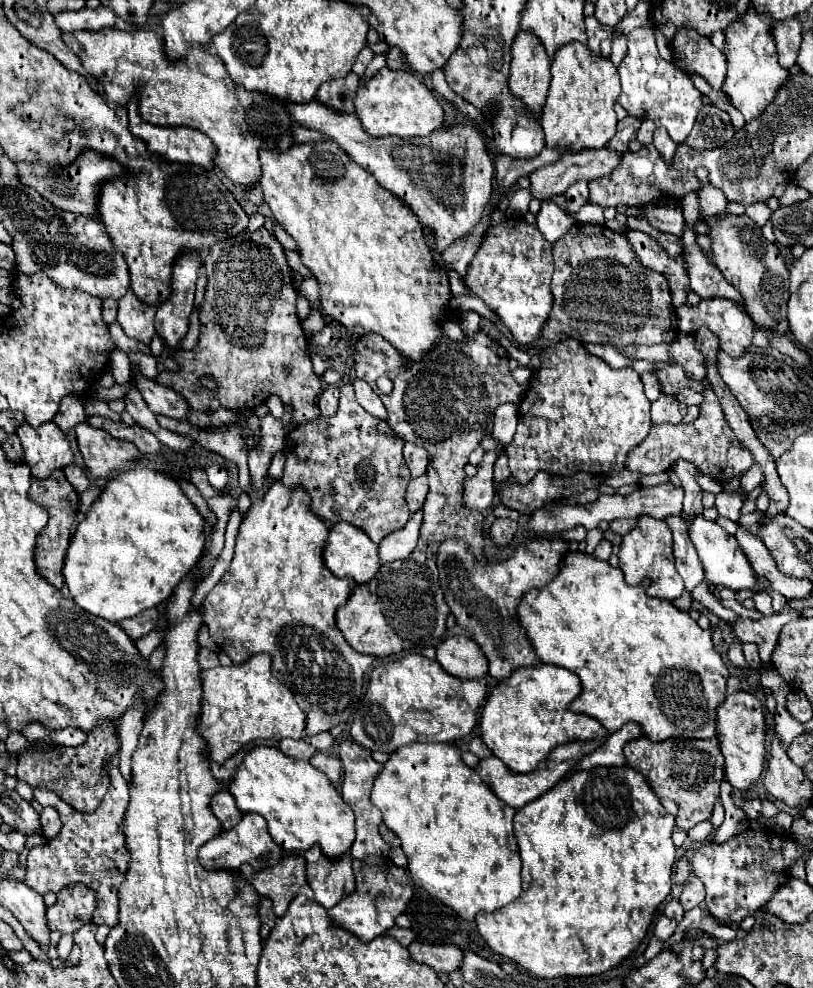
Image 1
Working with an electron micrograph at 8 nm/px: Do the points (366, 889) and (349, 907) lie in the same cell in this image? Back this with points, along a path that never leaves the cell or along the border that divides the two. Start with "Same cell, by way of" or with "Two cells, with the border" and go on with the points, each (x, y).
Same cell, by way of (361, 899)

